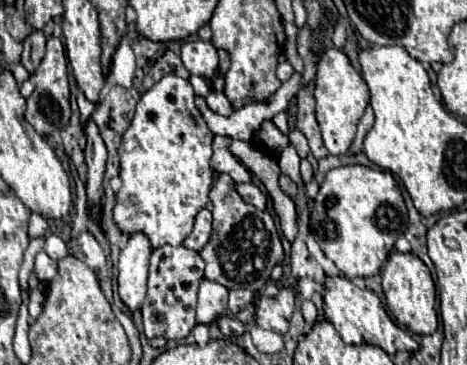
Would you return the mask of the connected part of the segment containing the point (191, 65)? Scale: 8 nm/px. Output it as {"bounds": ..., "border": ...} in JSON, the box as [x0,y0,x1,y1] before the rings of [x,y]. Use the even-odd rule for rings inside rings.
{"bounds":[181,41,219,79],"border":[[[207,41],[185,43],[183,51],[181,51],[181,59],[183,59],[185,69],[191,75],[199,75],[203,79],[213,79],[217,73],[219,57],[217,57],[217,49],[213,47],[213,43],[207,43]]]}

